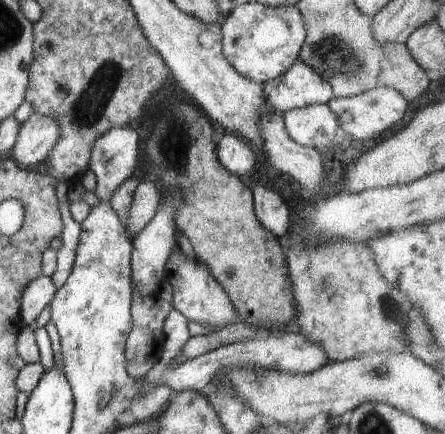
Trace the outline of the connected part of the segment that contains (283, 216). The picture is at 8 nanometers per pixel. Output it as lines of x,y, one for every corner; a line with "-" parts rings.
262,184
252,186
253,207
260,224
280,240
290,229
293,214
288,202
284,202
282,194
268,190

